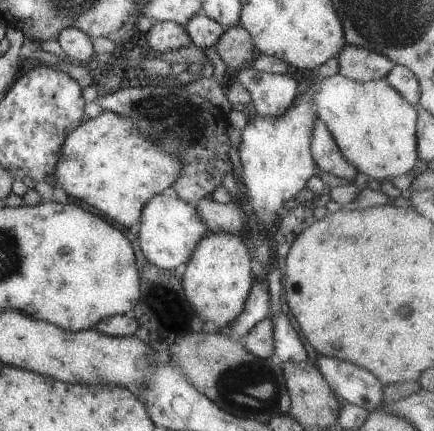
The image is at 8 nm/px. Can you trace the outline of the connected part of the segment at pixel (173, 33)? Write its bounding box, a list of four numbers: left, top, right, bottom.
[146,21,192,53]

